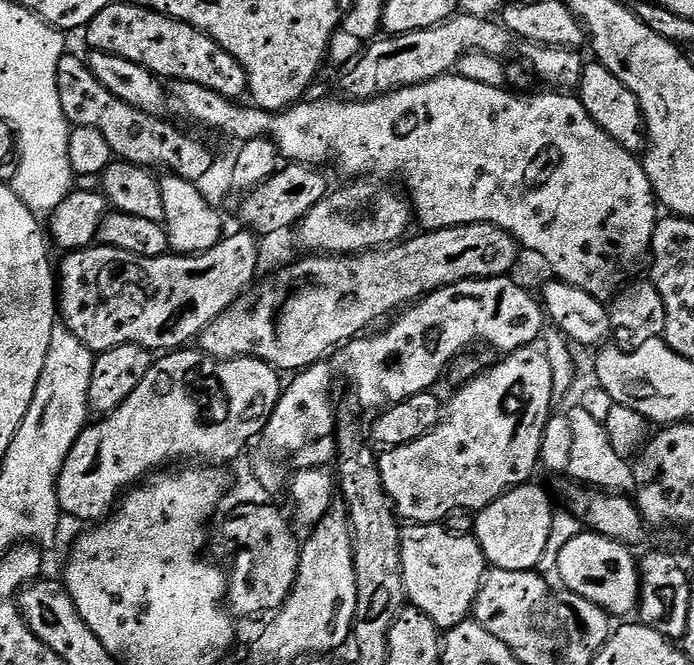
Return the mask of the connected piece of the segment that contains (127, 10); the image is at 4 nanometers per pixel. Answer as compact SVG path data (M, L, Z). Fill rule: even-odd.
M114 2L106 6L102 14L88 23L86 35L89 44L87 47L91 51L114 54L118 58L138 62L138 66L150 70L165 81L198 82L198 86L206 86L235 101L247 93L248 75L229 52L214 42L214 38L186 22L158 14L134 2Z

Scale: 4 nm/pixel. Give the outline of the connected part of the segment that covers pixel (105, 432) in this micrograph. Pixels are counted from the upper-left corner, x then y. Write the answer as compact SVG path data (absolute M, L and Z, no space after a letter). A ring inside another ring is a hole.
M188 346L183 350L172 350L167 354L161 355L153 363L152 369L146 374L146 378L142 378L142 382L138 382L138 390L134 390L134 394L130 394L130 398L126 398L126 402L122 402L122 406L118 406L114 411L108 413L107 416L97 419L95 421L97 424L92 422L82 429L80 437L77 438L70 450L70 454L66 454L66 462L62 466L60 477L56 483L60 511L65 517L73 516L76 520L92 520L88 522L107 520L113 509L117 507L118 501L123 497L124 493L141 483L149 474L160 470L155 470L155 468L162 467L164 463L173 463L172 465L175 465L177 463L175 460L179 456L185 456L188 459L185 461L188 462L207 462L212 466L224 466L227 460L238 459L243 454L244 447L255 436L257 439L263 433L264 427L268 425L268 419L272 417L280 401L280 393L282 391L282 383L280 384L280 379L282 379L281 373L273 368L271 364L255 360L252 356L240 356L237 360L217 360L215 356L210 356L207 352L197 350L195 347L193 348L192 346Z

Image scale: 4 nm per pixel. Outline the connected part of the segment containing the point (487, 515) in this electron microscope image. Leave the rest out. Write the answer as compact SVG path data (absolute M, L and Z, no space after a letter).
M536 482L519 484L502 494L502 498L490 502L490 506L475 513L474 535L480 543L484 559L492 568L530 572L544 556L553 517L552 500L546 489L539 488Z

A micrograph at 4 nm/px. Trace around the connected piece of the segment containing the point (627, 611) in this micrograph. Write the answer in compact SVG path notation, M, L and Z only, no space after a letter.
M584 530L566 543L558 554L555 571L567 591L582 598L590 598L613 617L628 618L637 611L642 591L642 568L632 557L633 549L618 540L611 540L597 532Z

